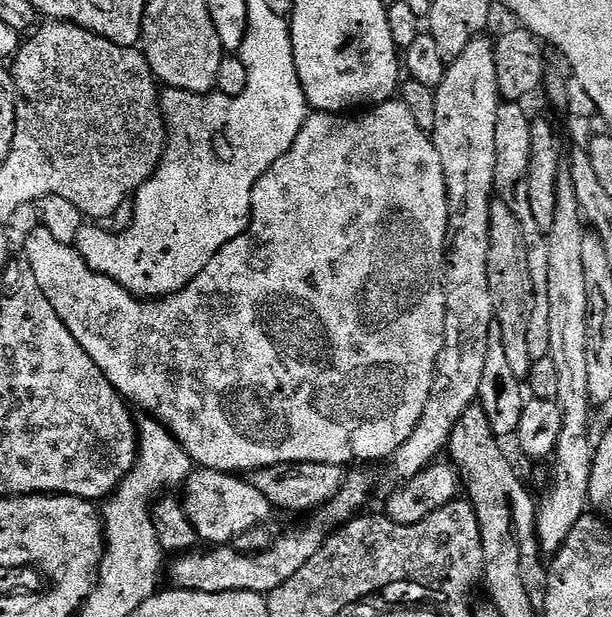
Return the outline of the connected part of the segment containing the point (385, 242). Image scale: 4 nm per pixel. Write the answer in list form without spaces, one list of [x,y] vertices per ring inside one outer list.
[[[393,99],[383,101],[359,115],[313,112],[308,116],[290,151],[275,161],[262,179],[258,179],[252,196],[252,219],[248,230],[238,239],[226,243],[226,247],[222,247],[222,251],[206,263],[203,271],[185,289],[170,297],[135,297],[114,279],[90,268],[75,245],[58,243],[58,239],[54,239],[54,235],[43,227],[29,231],[22,257],[30,263],[34,279],[38,279],[38,287],[42,287],[46,299],[50,299],[50,307],[58,311],[58,319],[66,323],[70,335],[78,339],[82,351],[98,363],[102,375],[110,379],[125,401],[133,406],[141,405],[148,412],[145,414],[165,425],[199,468],[248,475],[271,465],[334,463],[352,467],[355,461],[395,458],[402,443],[406,443],[419,427],[428,400],[432,398],[436,365],[440,362],[446,331],[446,254],[449,248],[448,188],[442,159],[438,159],[431,136],[422,131],[414,115],[410,115],[410,107],[406,107],[402,99]]]

